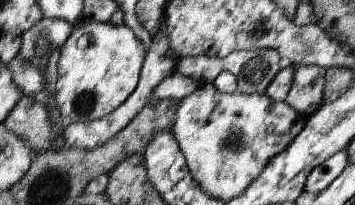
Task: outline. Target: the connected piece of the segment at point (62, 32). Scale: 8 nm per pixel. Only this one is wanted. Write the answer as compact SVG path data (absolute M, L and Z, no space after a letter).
M43 16L42 20L34 25L25 35L21 36L22 46L19 56L37 65L34 56L34 45L39 37L46 37L50 41L50 55L56 48L63 47L66 39L74 32L75 26L62 19L49 19Z

